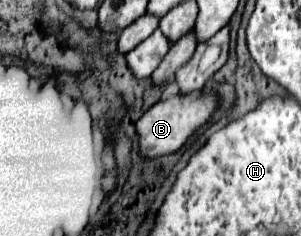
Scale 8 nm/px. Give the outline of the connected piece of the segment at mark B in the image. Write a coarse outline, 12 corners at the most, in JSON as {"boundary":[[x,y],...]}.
{"boundary":[[170,96],[136,122],[140,158],[176,152],[216,96]]}

